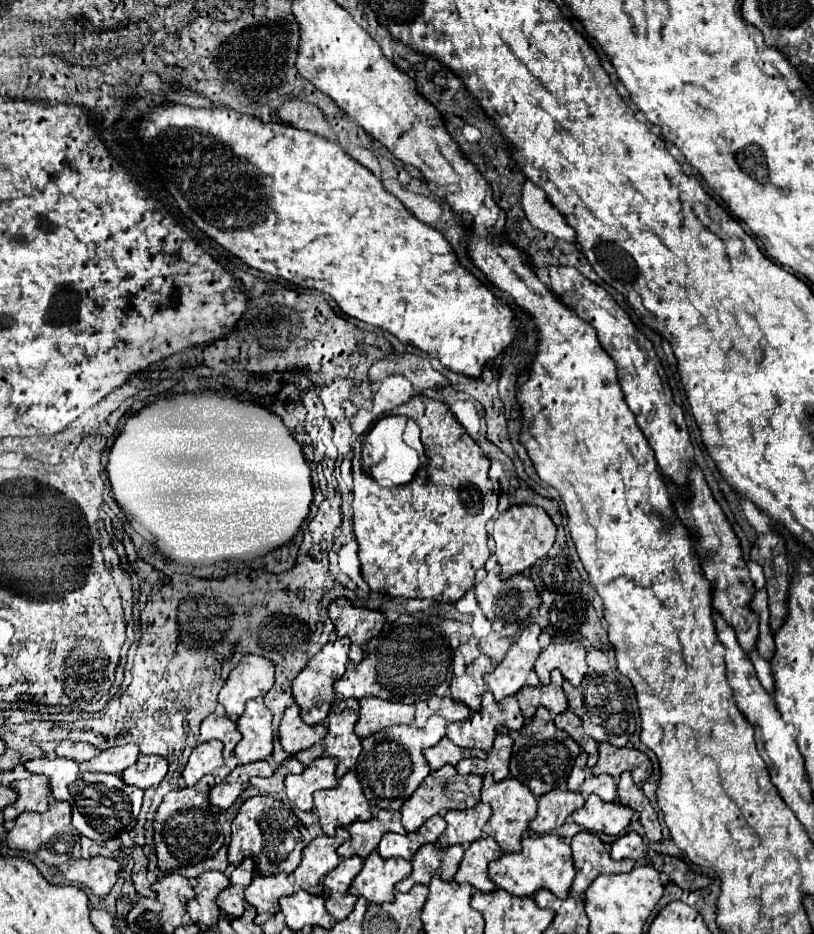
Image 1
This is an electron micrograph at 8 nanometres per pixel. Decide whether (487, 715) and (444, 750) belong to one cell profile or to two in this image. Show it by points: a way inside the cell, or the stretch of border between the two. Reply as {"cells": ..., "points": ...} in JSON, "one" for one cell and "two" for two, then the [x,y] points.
{"cells":"two","points":[[445,735],[456,746],[460,746],[460,748],[480,749],[483,751],[487,751]]}

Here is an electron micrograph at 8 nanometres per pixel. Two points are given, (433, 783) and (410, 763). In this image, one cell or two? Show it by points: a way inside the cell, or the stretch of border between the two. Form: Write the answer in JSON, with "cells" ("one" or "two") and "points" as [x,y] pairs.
{"cells":"two","points":[[400,811],[402,804],[418,789],[418,786],[431,771]]}

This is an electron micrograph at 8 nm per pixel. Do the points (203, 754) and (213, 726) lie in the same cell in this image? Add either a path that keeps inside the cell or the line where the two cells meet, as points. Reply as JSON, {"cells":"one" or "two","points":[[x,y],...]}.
{"cells":"two","points":[[199,743],[215,739],[219,740],[223,744],[223,757],[225,759]]}

